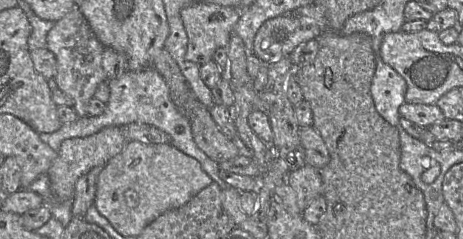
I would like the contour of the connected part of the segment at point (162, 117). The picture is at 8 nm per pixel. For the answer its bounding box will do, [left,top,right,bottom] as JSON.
[39,67,229,189]

